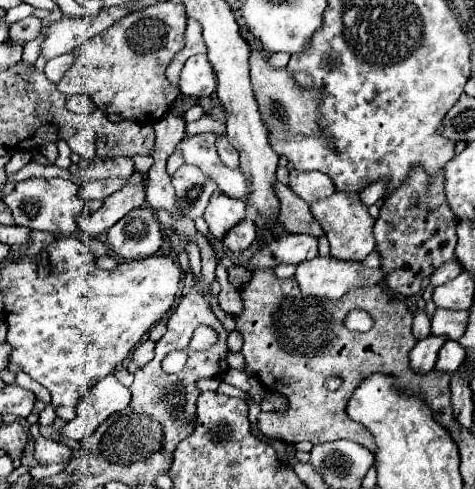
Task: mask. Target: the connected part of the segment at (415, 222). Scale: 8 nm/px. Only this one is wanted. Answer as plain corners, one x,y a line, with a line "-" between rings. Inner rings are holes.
418,169
380,207
380,217
374,225
376,251
380,255
380,269
384,271
384,283
398,295
416,295
422,279
454,257
456,221
448,209
442,183
442,173
430,181
426,173

